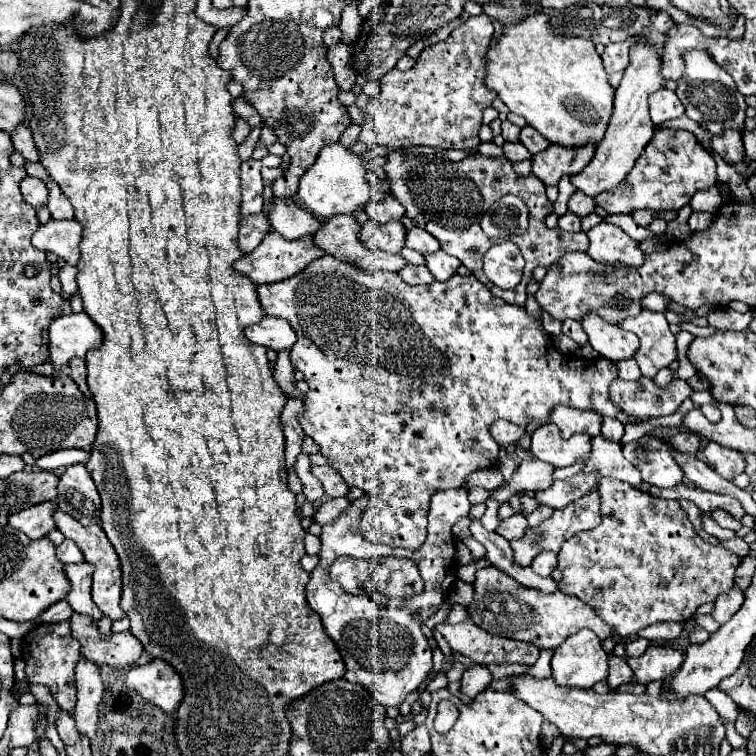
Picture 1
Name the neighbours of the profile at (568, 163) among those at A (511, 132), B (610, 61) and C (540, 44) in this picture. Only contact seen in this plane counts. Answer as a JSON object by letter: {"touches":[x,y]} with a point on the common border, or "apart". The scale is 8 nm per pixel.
{"A":"apart","B":"apart","C":{"touches":[573,147]}}

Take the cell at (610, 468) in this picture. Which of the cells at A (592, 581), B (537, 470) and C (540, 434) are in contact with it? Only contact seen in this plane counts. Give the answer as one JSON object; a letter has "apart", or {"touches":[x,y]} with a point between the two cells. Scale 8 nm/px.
{"A":{"touches":[620,480]},"B":"apart","C":{"touches":[590,447]}}

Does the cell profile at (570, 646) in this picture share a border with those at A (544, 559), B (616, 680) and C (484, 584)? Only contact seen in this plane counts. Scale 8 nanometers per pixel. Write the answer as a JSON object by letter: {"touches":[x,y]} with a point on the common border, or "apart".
{"A":"apart","B":{"touches":[608,667]},"C":{"touches":[577,632]}}

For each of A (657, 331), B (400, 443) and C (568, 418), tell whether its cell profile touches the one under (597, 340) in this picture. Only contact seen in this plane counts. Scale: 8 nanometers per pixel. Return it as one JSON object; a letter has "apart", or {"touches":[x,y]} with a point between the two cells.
{"A":{"touches":[635,334]},"B":{"touches":[607,358]},"C":"apart"}

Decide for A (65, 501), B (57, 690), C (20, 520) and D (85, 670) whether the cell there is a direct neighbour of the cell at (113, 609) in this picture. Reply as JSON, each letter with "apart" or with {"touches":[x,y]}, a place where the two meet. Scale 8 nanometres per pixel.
{"A":{"touches":[77,519]},"B":"apart","C":{"touches":[53,518]},"D":"apart"}

